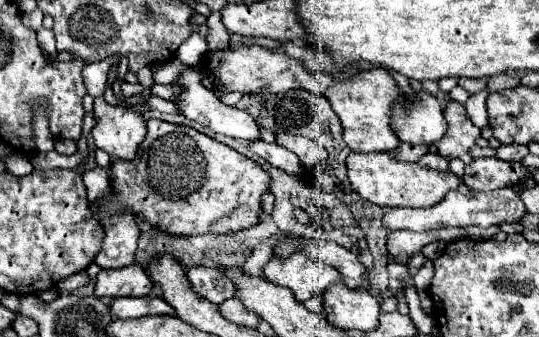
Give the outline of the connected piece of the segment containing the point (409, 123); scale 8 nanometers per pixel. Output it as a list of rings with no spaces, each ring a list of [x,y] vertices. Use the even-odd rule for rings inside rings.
[[[425,90],[415,92],[413,98],[409,94],[403,94],[401,102],[395,102],[391,106],[391,122],[389,124],[401,142],[411,142],[411,144],[433,144],[447,132],[447,122],[445,122],[439,100]]]

